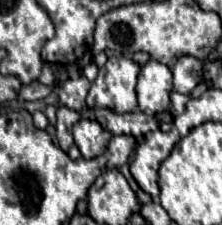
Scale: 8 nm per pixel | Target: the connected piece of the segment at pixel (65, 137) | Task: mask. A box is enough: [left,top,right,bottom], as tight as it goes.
[57,106,79,152]

